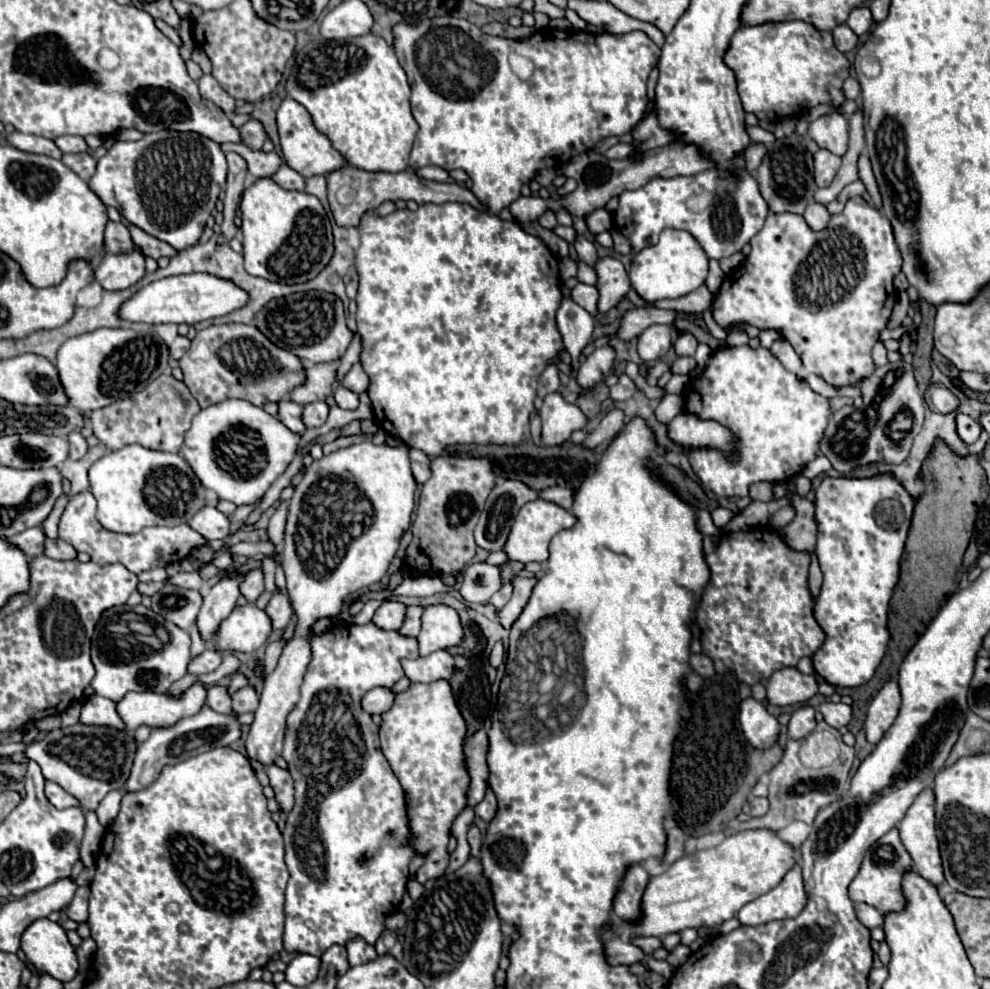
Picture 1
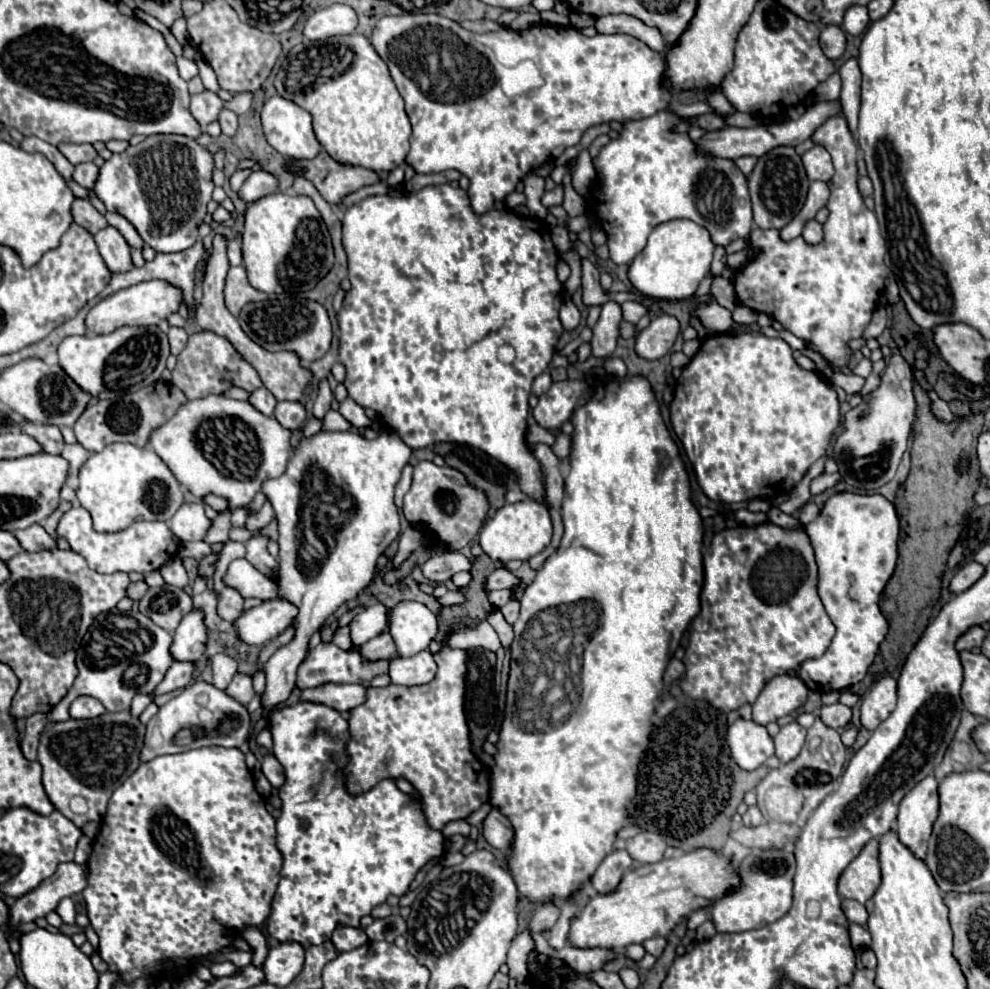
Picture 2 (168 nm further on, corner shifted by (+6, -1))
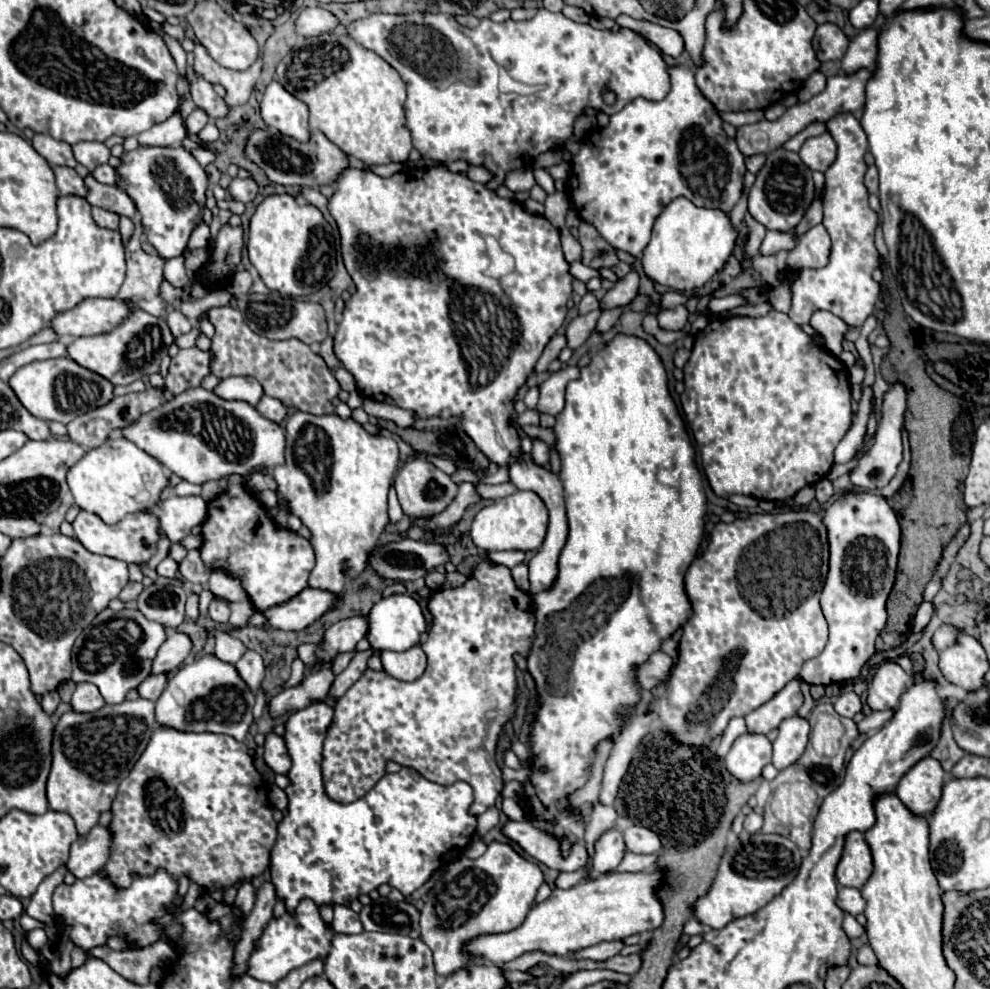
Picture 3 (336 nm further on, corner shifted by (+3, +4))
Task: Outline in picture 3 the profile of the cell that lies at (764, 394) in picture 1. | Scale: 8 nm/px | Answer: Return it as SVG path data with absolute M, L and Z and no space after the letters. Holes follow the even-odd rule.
M771 310L763 318L717 318L711 320L697 336L695 346L691 352L689 362L683 368L685 374L685 392L681 394L681 408L685 418L689 420L689 428L693 430L695 442L701 452L701 464L705 470L705 476L717 496L729 498L733 494L747 494L753 498L763 500L785 500L793 498L803 486L815 484L821 480L833 466L833 450L839 444L839 440L845 436L845 432L851 428L853 422L853 410L851 410L851 390L849 390L849 374L841 360L831 356L825 348L819 348L813 340L813 336L805 334L797 324L791 322L787 314L781 314L777 310Z

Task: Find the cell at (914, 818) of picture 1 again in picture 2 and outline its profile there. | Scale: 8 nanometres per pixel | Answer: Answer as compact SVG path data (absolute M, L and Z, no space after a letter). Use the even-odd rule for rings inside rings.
M934 775L916 783L902 799L896 831L900 841L918 857L926 857L932 825L938 817L938 781Z

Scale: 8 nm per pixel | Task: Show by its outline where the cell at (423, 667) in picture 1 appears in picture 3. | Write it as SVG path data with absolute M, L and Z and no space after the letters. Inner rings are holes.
M413 646L405 652L385 650L381 652L381 662L383 662L383 670L389 676L405 682L417 680L427 668L427 656L421 646Z

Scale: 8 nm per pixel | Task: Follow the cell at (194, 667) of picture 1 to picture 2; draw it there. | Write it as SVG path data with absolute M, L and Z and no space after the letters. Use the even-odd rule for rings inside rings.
M172 663L170 669L166 671L162 683L158 683L158 687L154 687L150 697L172 693L174 689L186 687L192 681L194 681L194 665L192 663Z

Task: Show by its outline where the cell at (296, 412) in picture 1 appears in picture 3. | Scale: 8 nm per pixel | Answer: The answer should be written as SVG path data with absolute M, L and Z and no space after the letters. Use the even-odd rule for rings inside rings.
M233 376L233 378L221 380L221 384L215 388L215 394L221 396L221 398L243 400L243 402L249 402L249 404L257 406L257 402L263 396L263 386L257 382L257 378Z

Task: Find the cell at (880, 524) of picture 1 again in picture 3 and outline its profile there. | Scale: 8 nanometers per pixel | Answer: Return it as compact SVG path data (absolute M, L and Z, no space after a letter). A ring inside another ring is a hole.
M847 492L839 496L823 514L823 524L827 528L829 538L829 574L821 592L821 608L829 622L829 642L825 650L803 664L801 668L801 680L807 684L821 684L829 686L831 682L847 682L861 676L863 666L867 660L875 654L875 640L879 632L887 624L887 610L885 600L891 592L893 580L895 580L895 568L897 568L897 556L900 552L901 527L893 508L883 496L875 496L869 492ZM877 540L879 546L863 546L861 542Z

